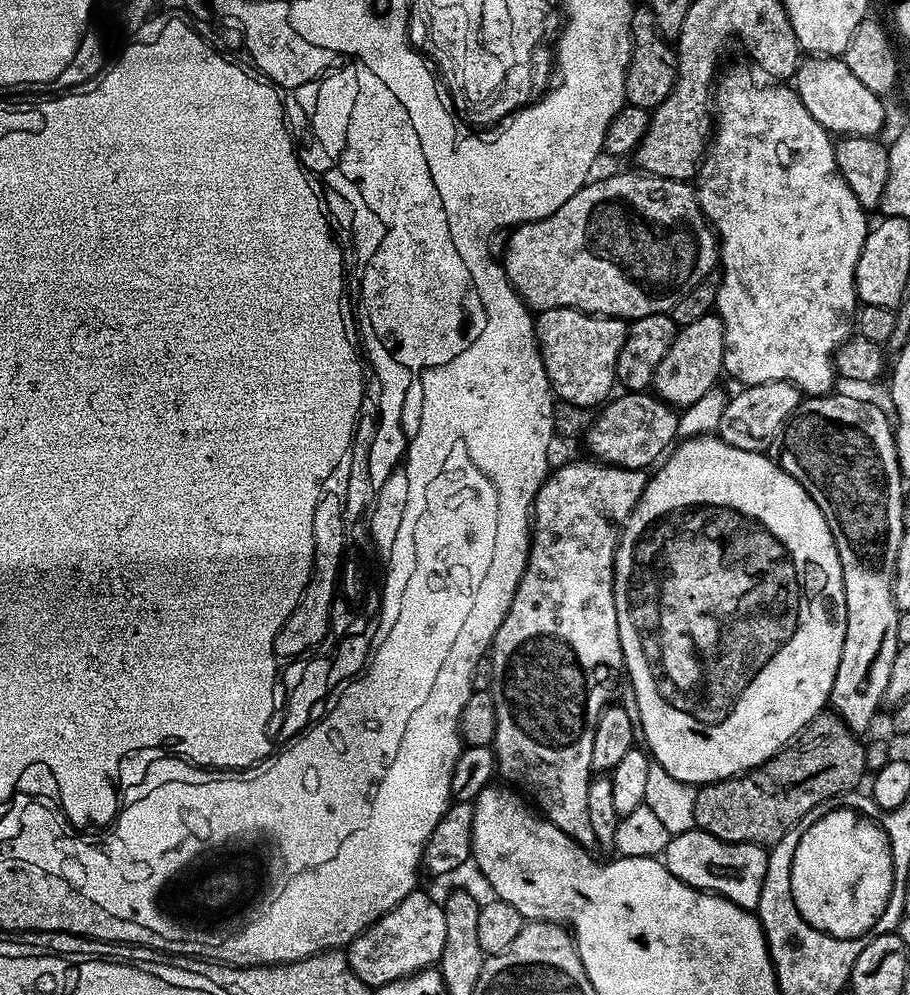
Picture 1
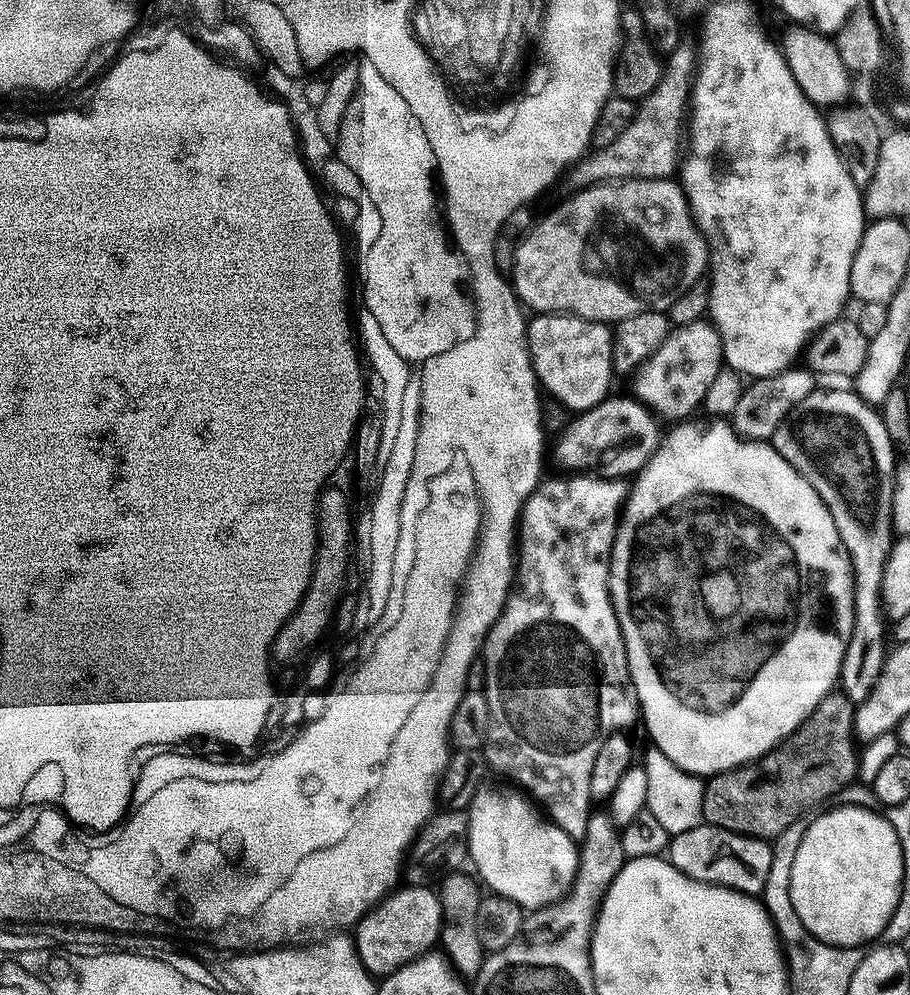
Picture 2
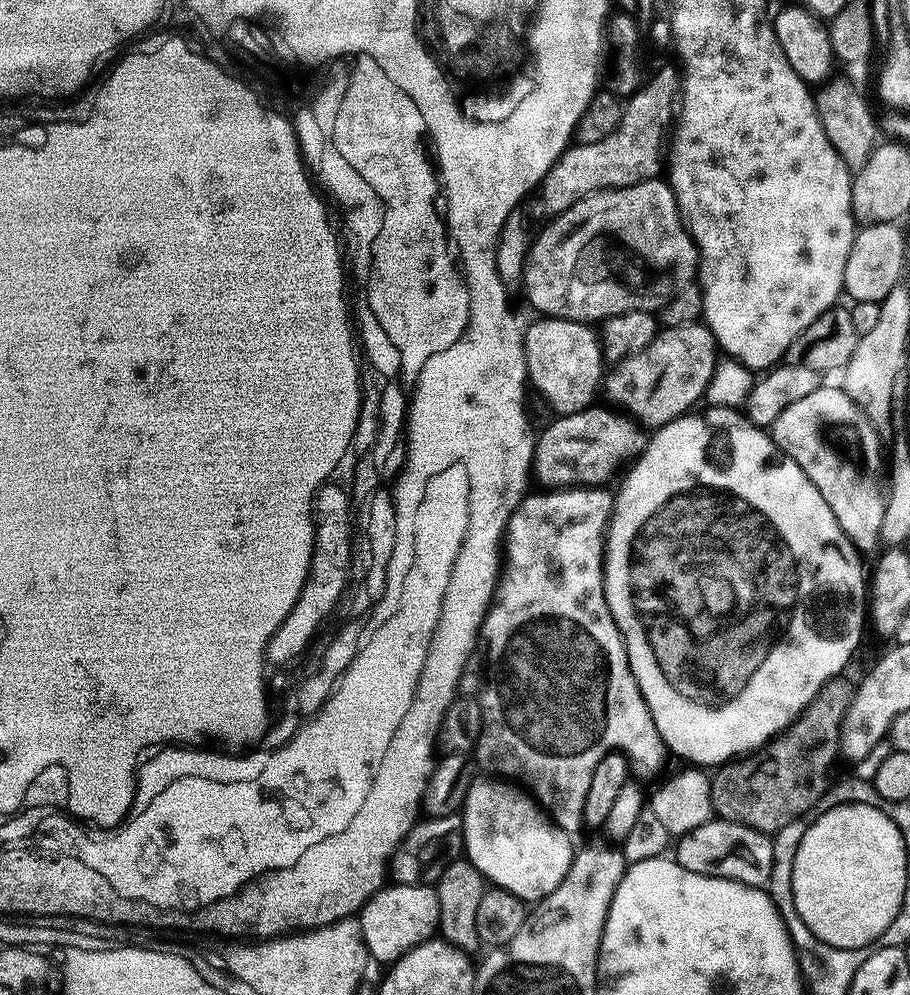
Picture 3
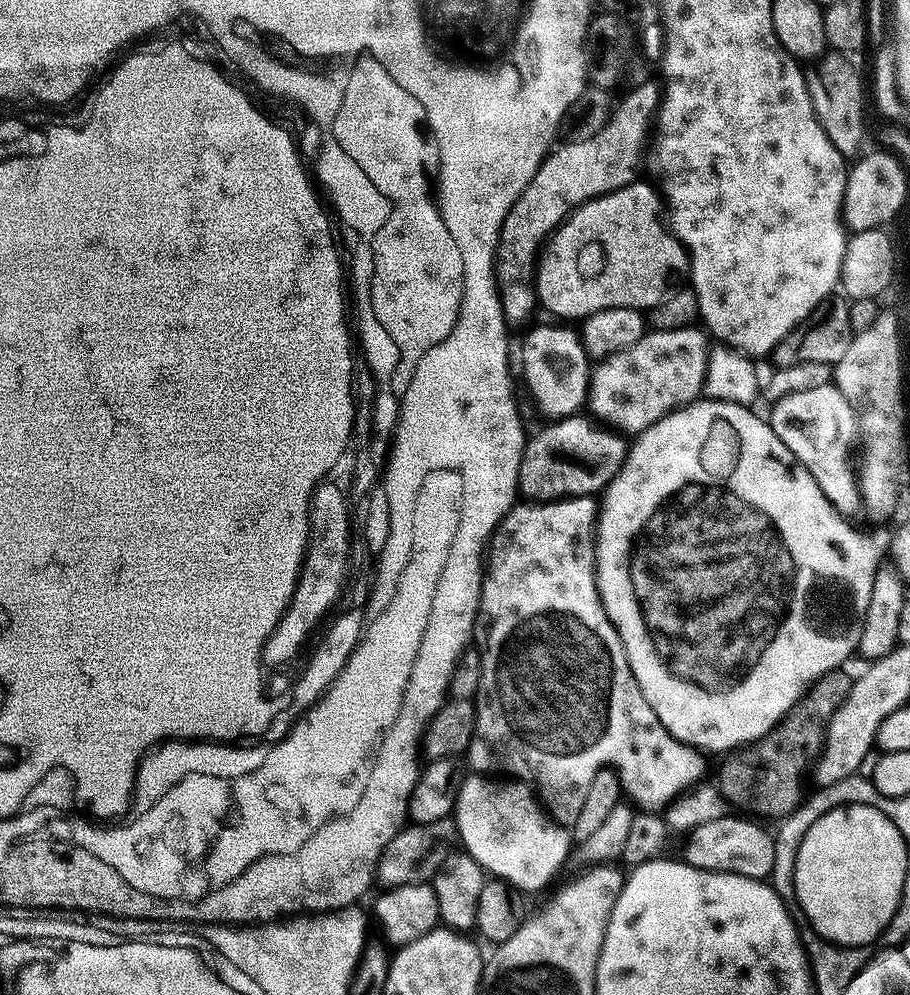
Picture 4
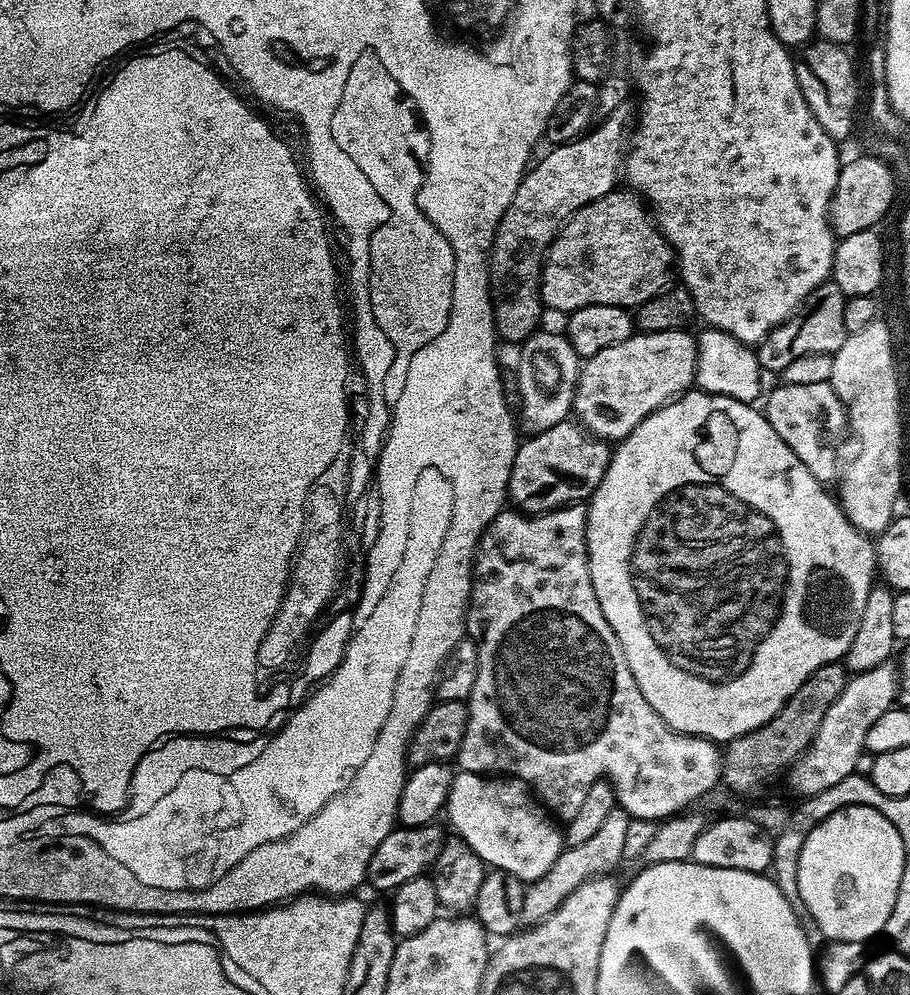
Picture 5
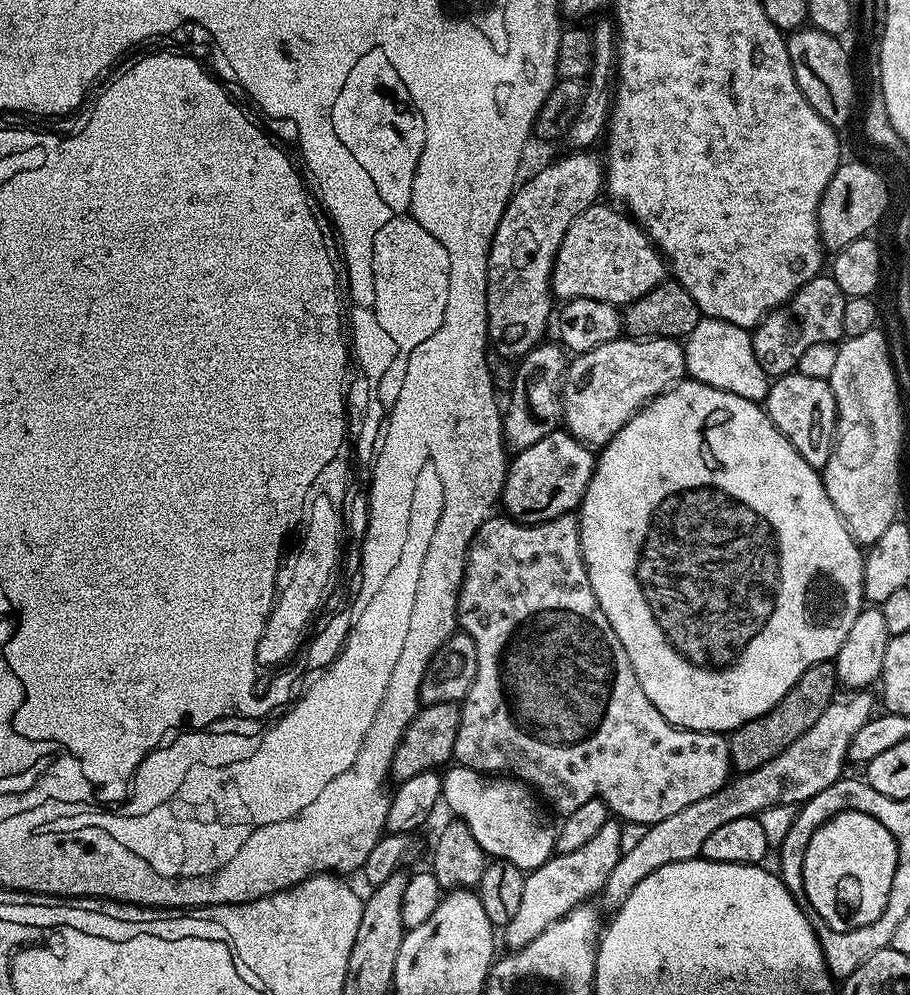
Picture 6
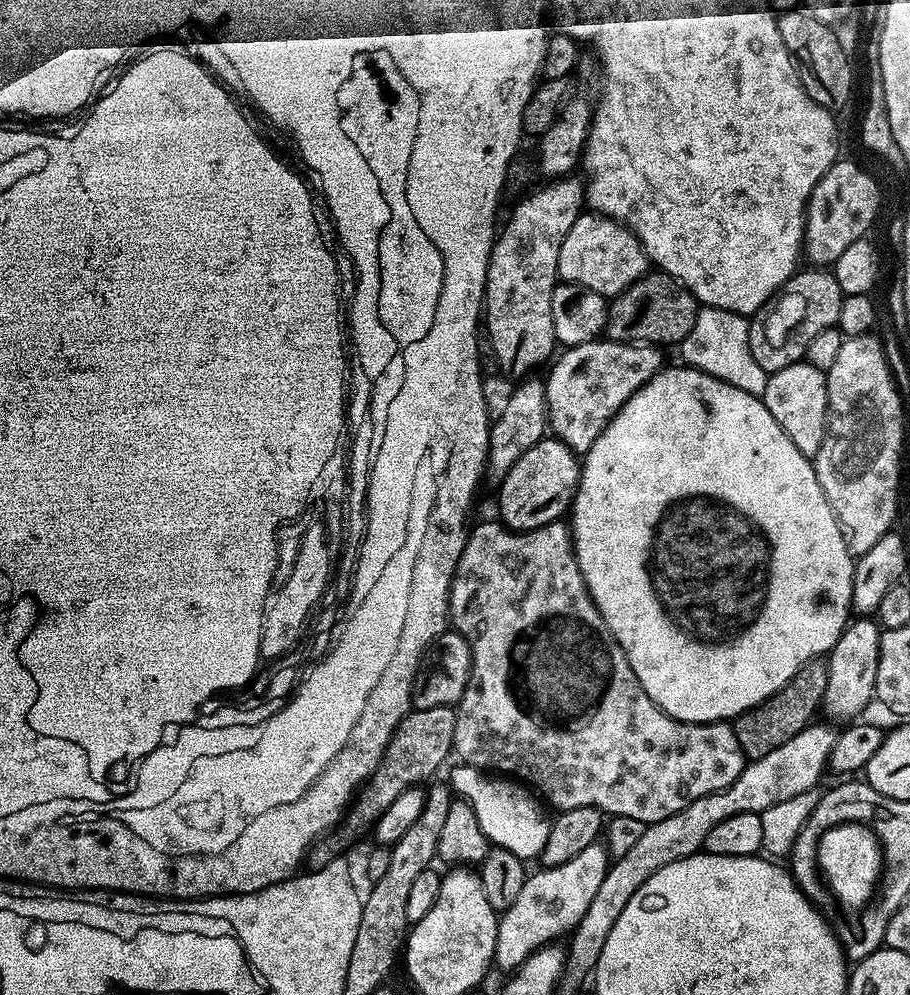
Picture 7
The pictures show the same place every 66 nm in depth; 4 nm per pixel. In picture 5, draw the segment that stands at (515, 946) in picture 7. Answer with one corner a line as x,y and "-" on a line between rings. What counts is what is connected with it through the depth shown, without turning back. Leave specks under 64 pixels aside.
618,806
614,810
610,810
606,823
587,842
581,842
578,846
565,847
550,866
550,870
546,870
546,874
542,874
542,878
531,881
525,887
522,898
523,923
528,926
540,924
550,913
558,910
558,906
562,902
566,902
566,898
570,898
570,894
574,894
574,890
578,890
578,886
582,886
582,882
586,882
594,876
615,873
617,871
615,868
624,860
626,826
629,819
628,813

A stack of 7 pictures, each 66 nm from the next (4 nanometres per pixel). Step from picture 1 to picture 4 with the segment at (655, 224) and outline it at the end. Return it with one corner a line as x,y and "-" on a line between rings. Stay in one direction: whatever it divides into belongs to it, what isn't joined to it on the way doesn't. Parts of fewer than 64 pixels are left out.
643,182
627,184
586,201
557,226
544,241
534,269
536,299
541,309
553,312
553,317
561,321
580,322
612,307
651,310
672,295
683,281
680,279
689,275
688,250
666,223
665,201
653,185
652,188

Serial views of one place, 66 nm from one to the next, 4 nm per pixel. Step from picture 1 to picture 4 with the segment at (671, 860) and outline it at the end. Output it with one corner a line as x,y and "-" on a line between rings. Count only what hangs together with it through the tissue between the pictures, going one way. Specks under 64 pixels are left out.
727,814
698,825
687,833
688,841
684,844
683,859
690,866
707,872
729,872
751,880
771,877
776,857
776,842
773,833
768,833
760,824
763,823
740,814

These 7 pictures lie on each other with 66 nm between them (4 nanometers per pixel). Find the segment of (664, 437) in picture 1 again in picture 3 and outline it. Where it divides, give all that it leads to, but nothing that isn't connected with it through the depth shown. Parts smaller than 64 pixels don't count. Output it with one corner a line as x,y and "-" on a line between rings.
596,407
557,415
557,420
541,436
539,433
535,437
532,470
535,479
540,479
545,489
603,485
608,482
604,480
610,479
620,467
623,469
643,452
646,432
631,415
619,416
611,412
616,411
611,407

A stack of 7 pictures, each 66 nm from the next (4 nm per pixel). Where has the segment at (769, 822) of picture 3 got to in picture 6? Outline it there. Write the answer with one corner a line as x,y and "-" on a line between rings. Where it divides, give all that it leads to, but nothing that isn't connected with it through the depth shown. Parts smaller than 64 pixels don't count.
825,662
810,666
810,670
806,670
806,674
798,678
798,682
794,682
782,702
778,702
778,706
738,726
728,736
733,769
740,774
758,770
760,766
782,754
794,742
798,742
798,738
802,738
802,734
806,734
806,730
810,730
810,726
814,726
814,722
818,722
818,718
822,718
822,714
826,714
833,700
837,699
836,688
838,689
838,681
835,663

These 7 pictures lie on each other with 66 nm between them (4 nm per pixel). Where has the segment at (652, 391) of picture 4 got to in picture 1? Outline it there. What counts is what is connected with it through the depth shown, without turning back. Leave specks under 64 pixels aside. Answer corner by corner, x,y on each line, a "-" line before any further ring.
709,314
698,318
698,322
690,322
690,326
679,329
673,344
662,358
653,374
651,387
655,395
665,404
677,410
690,407
702,394
717,387
716,379
724,372
724,324
720,317

